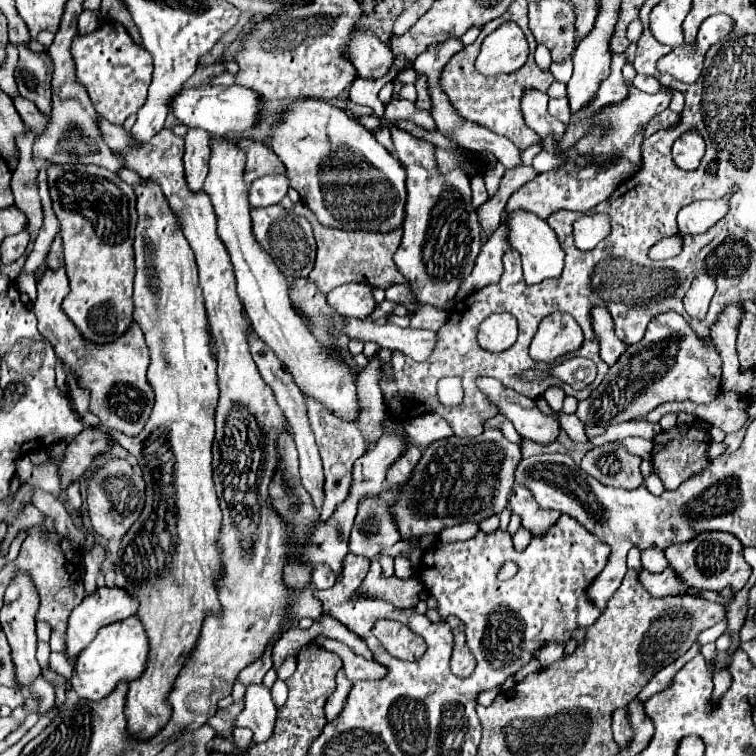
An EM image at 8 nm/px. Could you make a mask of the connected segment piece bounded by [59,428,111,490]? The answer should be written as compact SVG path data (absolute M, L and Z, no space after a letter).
M85 428L73 442L67 444L63 452L63 460L59 464L59 480L61 488L67 490L81 474L87 472L95 456L107 452L111 448L107 436L99 428Z

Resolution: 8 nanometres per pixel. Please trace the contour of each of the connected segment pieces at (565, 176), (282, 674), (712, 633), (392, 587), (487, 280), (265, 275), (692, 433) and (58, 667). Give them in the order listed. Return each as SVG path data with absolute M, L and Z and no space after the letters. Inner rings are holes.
M629 88L629 96L619 102L607 106L601 114L597 114L595 122L599 122L601 128L593 128L591 134L587 134L579 144L577 150L565 152L567 162L553 172L543 172L537 178L533 178L529 184L525 184L521 190L517 190L507 204L507 212L511 210L529 210L537 214L539 218L547 218L553 212L567 208L573 212L587 212L599 202L607 200L615 192L615 188L629 180L637 170L641 162L641 142L643 142L643 126L659 112L663 112L671 102L671 92L667 88L659 90L657 94L647 94L637 88ZM575 156L591 158L593 164L587 168L577 168L573 164Z
M288 656L282 665L277 669L277 679L286 681L296 670L296 657Z
M723 620L723 622L719 622L719 624L715 624L713 628L709 628L709 630L705 630L701 636L699 636L699 646L705 646L705 644L709 644L709 642L715 642L721 634L723 634L723 630L725 630L725 626L727 626L727 620Z
M371 560L371 570L361 586L363 594L367 596L371 594L373 598L387 600L397 608L415 608L421 590L423 590L423 582L419 578L407 578L407 580L401 580L397 576L385 578L381 564L377 560Z
M499 226L489 236L489 240L481 246L481 252L475 260L475 268L467 276L467 280L463 280L463 288L459 288L459 296L455 296L455 300L461 300L461 298L469 296L471 292L477 292L479 288L485 288L489 284L499 282L499 278L503 274L501 256L507 248L511 248L511 244L505 238L503 226Z
M211 136L211 160L209 160L209 174L205 180L205 192L211 198L211 204L215 208L217 214L217 234L221 238L221 242L225 244L229 256L231 256L231 264L235 268L235 278L237 278L237 294L241 298L243 310L247 320L251 322L255 334L275 352L275 356L285 364L285 368L289 370L289 374L293 376L295 384L311 398L315 398L319 404L323 404L323 408L327 408L327 412L335 414L341 420L347 422L357 422L361 410L357 404L357 396L355 396L355 370L349 364L343 364L339 360L333 358L333 354L329 352L327 346L321 346L319 340L309 332L309 328L305 326L305 322L301 320L301 316L293 310L291 298L289 298L289 282L283 276L283 272L277 268L277 264L271 260L271 256L261 248L261 244L257 244L253 230L251 230L251 216L249 216L249 204L247 204L247 184L243 180L243 172L245 172L245 150L241 150L237 146L237 140L233 136Z
M683 424L683 426L673 426L669 430L663 430L655 436L653 440L653 450L651 450L651 474L659 476L665 490L675 490L679 484L689 480L691 476L703 472L709 464L709 434L697 424Z
M53 652L53 654L51 654L51 668L65 678L65 682L67 682L67 692L69 692L69 690L71 690L69 680L71 680L71 674L73 674L73 664L65 658L65 654L55 654L55 652Z

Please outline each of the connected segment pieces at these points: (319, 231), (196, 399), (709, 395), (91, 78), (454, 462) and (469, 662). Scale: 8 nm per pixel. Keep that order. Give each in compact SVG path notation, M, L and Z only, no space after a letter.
M303 202L295 204L295 214L305 216L313 226L313 234L317 240L317 260L315 260L315 268L309 274L309 280L319 288L319 292L329 294L333 288L341 284L349 284L349 282L359 282L359 284L375 286L381 290L387 290L393 284L407 284L403 280L403 274L397 272L395 262L393 262L393 254L401 242L401 228L395 228L391 232L327 228L319 224L319 220Z
M143 180L143 184L135 186L135 194L137 194L137 212L139 212L139 224L137 224L137 230L135 230L135 266L137 266L137 274L135 274L135 294L133 294L133 302L135 302L135 324L139 324L139 328L143 330L143 336L147 340L147 346L149 346L149 352L151 352L151 364L149 364L149 370L147 370L147 382L151 384L153 392L155 392L155 404L153 404L153 410L151 410L151 416L145 424L145 428L139 432L139 436L131 438L131 436L125 436L121 434L119 430L109 430L109 436L111 440L119 442L127 452L131 452L143 466L143 480L147 484L147 500L145 500L145 508L139 516L139 520L129 528L129 532L123 536L121 540L121 548L117 552L117 558L115 558L115 572L117 572L117 578L115 578L115 586L117 588L123 588L129 596L135 596L139 600L139 608L137 608L137 616L139 620L143 622L145 626L145 632L147 632L147 638L151 640L151 646L149 646L149 660L147 660L147 668L143 672L143 676L139 676L139 680L131 680L129 684L129 694L127 694L127 706L125 706L125 714L127 714L127 720L129 720L129 730L133 736L137 738L151 738L155 732L159 732L163 728L163 724L167 724L167 718L171 716L171 708L167 704L167 694L171 692L171 686L173 686L173 680L177 678L179 670L183 668L183 662L187 658L187 654L193 650L197 638L199 638L199 632L201 632L201 624L203 624L203 618L205 614L211 610L211 612L219 612L219 600L217 600L217 588L215 588L215 572L219 572L221 568L221 562L219 562L219 546L217 546L217 540L219 540L219 528L221 528L221 508L219 508L219 500L217 500L217 494L215 494L215 486L213 486L213 470L211 470L211 442L213 442L213 434L215 434L215 424L213 424L213 416L209 414L211 412L211 406L217 402L219 398L219 386L217 386L217 364L215 360L211 358L211 352L209 352L209 334L207 334L207 314L205 314L205 304L203 304L203 294L201 294L201 288L199 288L199 276L197 276L197 264L195 264L195 256L181 232L181 228L177 226L175 222L175 216L173 216L173 210L169 208L169 202L165 200L161 188L149 180Z
M661 312L649 322L647 332L639 344L631 344L619 362L609 368L607 378L591 396L579 402L575 416L585 426L601 426L601 418L607 420L617 414L611 424L645 418L653 408L673 400L693 400L697 404L711 402L719 394L721 366L717 348L713 342L705 342L689 326L689 322L677 312Z
M107 20L107 24L101 24L93 34L77 36L71 52L77 68L77 80L87 88L99 116L113 124L123 124L127 116L137 114L147 98L153 60L141 46L133 42L119 22Z
M485 428L485 432L475 438L451 436L427 446L423 450L419 464L413 470L411 480L401 488L401 492L397 492L397 504L393 506L393 514L397 518L403 538L407 540L413 534L423 536L427 532L439 534L443 528L453 524L463 524L463 522L479 524L481 520L493 514L501 514L507 508L507 500L513 490L511 480L515 476L515 464L519 464L519 460L521 460L521 448L509 442L497 428Z
M449 616L447 624L453 628L453 634L455 634L455 648L453 648L453 656L451 656L451 670L453 670L455 676L465 678L465 676L469 676L475 670L475 658L469 652L467 642L465 642L465 624L459 618L455 618L455 616Z

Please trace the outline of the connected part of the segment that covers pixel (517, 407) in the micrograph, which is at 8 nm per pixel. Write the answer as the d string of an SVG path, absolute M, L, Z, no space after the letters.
M479 378L477 386L491 398L499 412L515 424L521 438L533 440L535 444L547 446L557 440L561 426L555 416L544 415L533 400L507 390L495 378Z

